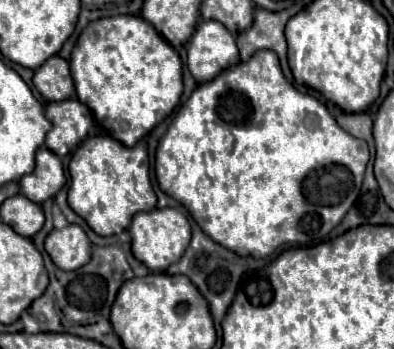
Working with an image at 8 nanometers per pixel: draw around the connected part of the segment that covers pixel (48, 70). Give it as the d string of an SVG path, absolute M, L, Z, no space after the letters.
M59 55L47 59L33 77L37 91L45 97L45 101L65 101L75 93L69 63Z

